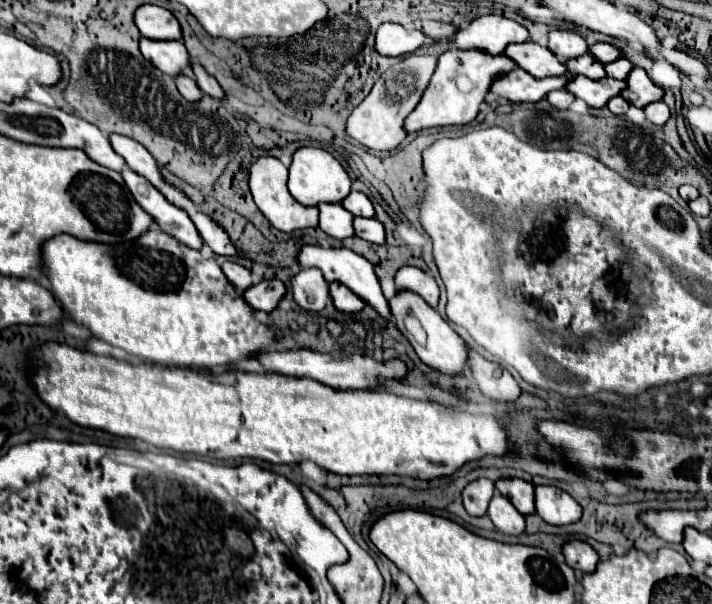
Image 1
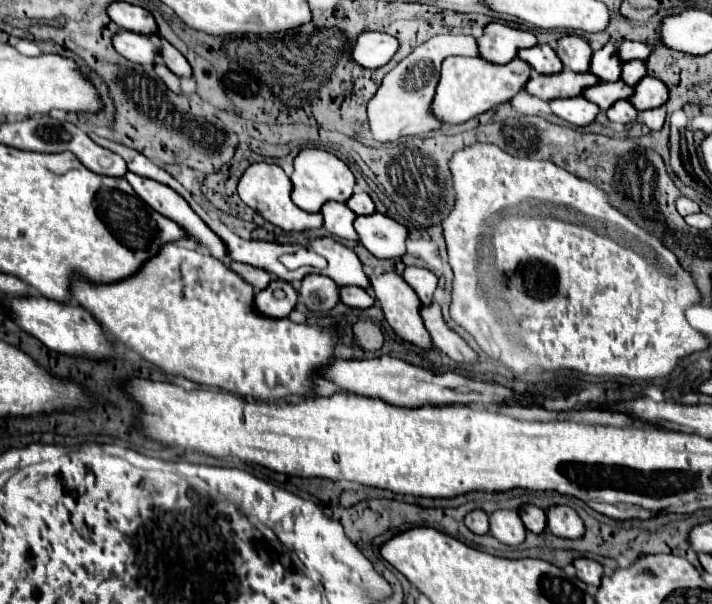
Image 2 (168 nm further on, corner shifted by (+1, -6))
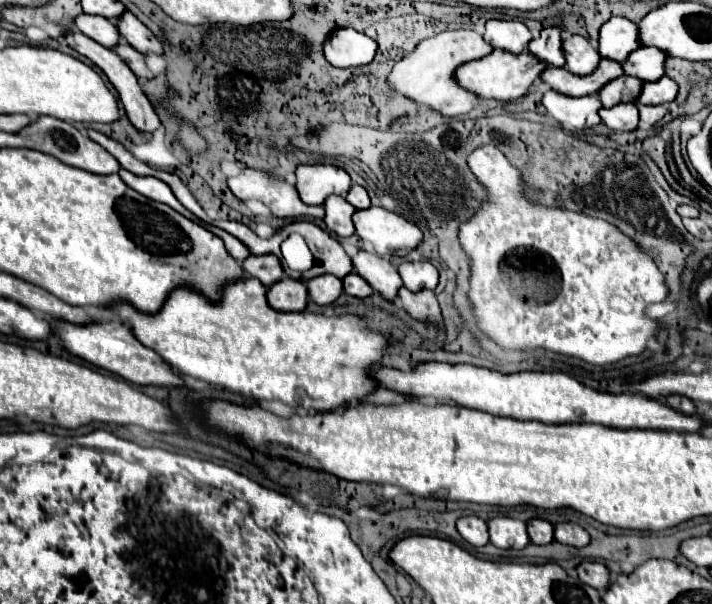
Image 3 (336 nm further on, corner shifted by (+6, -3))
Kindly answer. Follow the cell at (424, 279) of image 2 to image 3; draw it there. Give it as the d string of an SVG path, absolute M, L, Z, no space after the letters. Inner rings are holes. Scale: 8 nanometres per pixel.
M415 261L401 263L399 275L403 279L403 285L411 289L413 293L423 291L423 289L435 289L437 279L439 279L439 273L431 263L415 263Z

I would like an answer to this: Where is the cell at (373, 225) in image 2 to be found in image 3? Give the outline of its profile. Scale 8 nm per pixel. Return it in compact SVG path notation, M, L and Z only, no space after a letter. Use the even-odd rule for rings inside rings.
M369 207L369 209L363 209L363 211L355 211L353 213L353 223L355 223L355 229L357 229L357 235L367 241L375 253L395 253L401 249L401 255L407 255L421 239L423 239L423 233L421 229L407 221L405 217L397 215L397 213L391 213L383 207Z

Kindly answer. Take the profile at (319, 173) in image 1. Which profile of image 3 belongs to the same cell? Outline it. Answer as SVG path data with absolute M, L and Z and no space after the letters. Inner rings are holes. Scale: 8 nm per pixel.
M299 165L297 171L297 193L307 205L323 205L329 195L345 195L351 187L351 177L343 167L337 165Z

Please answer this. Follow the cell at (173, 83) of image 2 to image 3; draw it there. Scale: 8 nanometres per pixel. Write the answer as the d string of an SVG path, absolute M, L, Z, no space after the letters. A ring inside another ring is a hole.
M125 41L119 43L119 45L115 47L115 51L119 53L119 57L129 65L129 69L131 69L137 77L143 77L143 79L153 79L153 77L155 77L155 75L151 73L151 69L147 67L147 63L145 63L145 55L139 53L137 49L133 49L131 45L127 45Z

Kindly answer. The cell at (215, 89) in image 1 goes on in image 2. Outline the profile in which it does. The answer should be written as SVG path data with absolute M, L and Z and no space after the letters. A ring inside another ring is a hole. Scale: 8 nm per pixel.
M162 36L160 38L160 48L158 48L158 56L164 60L164 64L176 74L176 76L192 76L192 68L188 64L188 60L172 46L168 44Z

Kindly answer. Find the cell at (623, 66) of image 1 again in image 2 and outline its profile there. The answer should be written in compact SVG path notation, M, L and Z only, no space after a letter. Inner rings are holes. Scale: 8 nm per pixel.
M630 60L630 62L624 62L624 68L622 68L622 80L630 86L638 84L642 78L646 76L646 62L644 60Z

